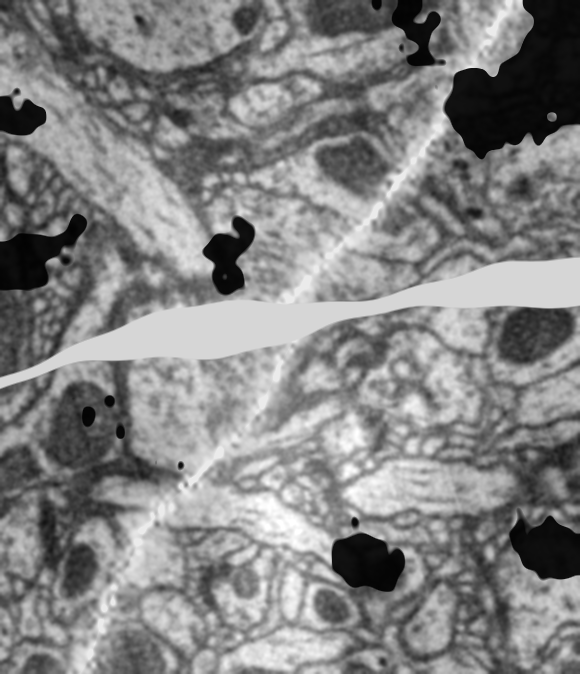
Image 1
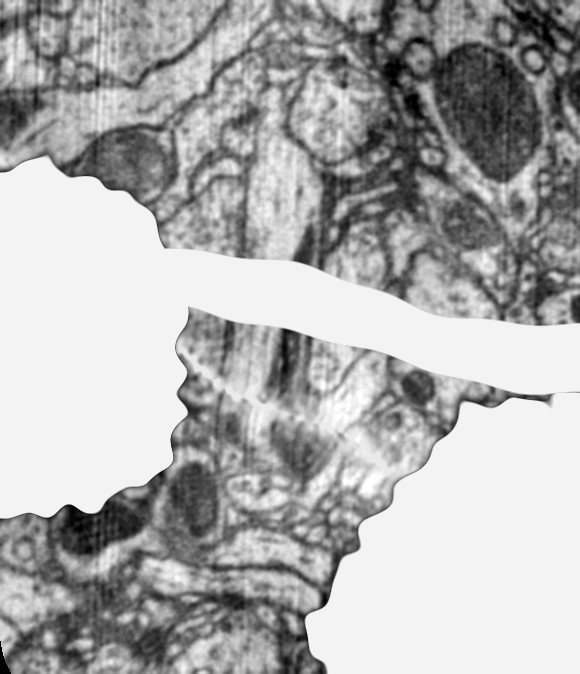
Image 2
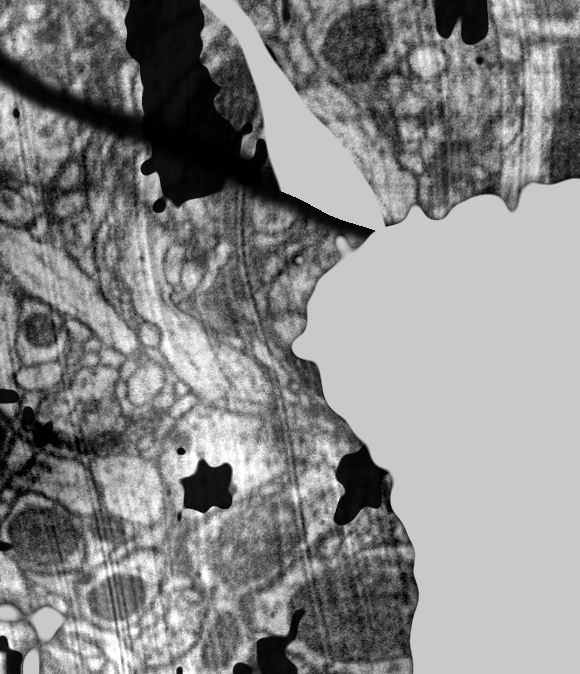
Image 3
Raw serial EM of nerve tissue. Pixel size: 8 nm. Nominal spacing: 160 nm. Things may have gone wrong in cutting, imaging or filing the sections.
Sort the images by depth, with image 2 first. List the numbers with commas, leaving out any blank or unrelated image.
2, 3, 1

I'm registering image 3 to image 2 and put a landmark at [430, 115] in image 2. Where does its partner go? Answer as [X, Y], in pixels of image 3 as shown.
[385, 550]

